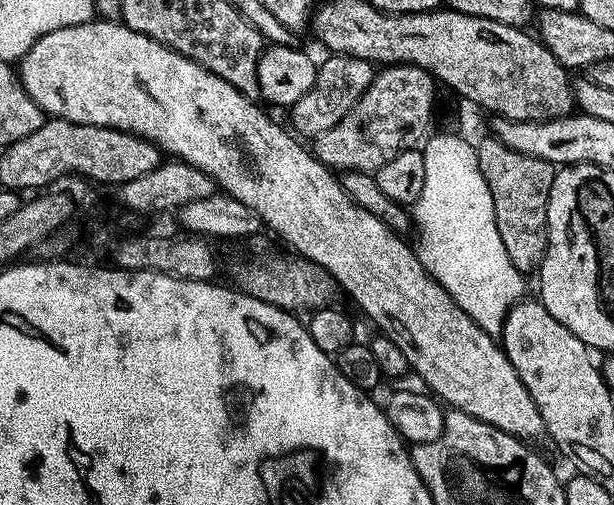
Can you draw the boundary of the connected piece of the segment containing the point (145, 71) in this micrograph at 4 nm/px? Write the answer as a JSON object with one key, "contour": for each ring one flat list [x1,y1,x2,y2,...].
{"contour":[[94,19,82,25,76,25,75,27,63,27,59,31,53,31,41,37,33,44,31,51,25,57,21,58,19,72,21,74,21,81,25,84,25,89,28,90,37,105,41,109,44,109,50,118,61,118,77,124,107,126,107,128,121,129,123,132,134,133,152,142,152,144,156,145,159,150,164,151,166,154,168,152,174,153,172,155,174,158,180,159,189,165,194,165,195,168,205,172,207,176,212,177,216,184,224,192,228,193,230,197,239,199,239,203,247,203,247,207,251,207,251,211,255,211,255,215,259,215,262,222,268,228,270,225,286,241,284,244,294,254,306,257,308,261,314,261,316,265,323,267,332,275,334,282,340,288,342,285,349,292,350,299,381,328,378,330,382,334,391,335,393,340,399,343,399,347,403,347,403,355,407,355,412,372,414,374,417,372,430,385,428,388,446,406,454,409,462,409,464,413,471,415,475,419,479,419,483,423,491,423,496,429,502,429,503,431,512,433,514,437,530,439,529,437,537,437,540,433,544,434,546,432,545,420,539,407,533,401,533,396,529,394,525,384,521,382,519,375,515,371,515,367,511,363,511,359,505,354,504,348,499,344,498,338,494,334,488,333,483,327,479,327,479,323,475,323,475,319,471,319,471,315,467,315,467,311,463,311,463,307,459,307,455,303,453,296,423,267,421,258,415,252,414,246,412,249,405,242,402,234,396,233,395,230,389,229,379,219,375,219,375,215,371,215,371,211,363,211,363,207,359,207,347,195,347,191,340,183,338,174,332,168,317,160,316,156,285,125,286,130,283,126,276,125,256,105,258,102,254,98,246,97,244,93,240,93,235,86,227,83,227,79,215,75,207,67,200,65,198,61,193,61,190,57,185,57,182,53,176,53,171,47,167,47,163,43,159,43,139,31,135,31,120,20,109,21,104,19]]}

